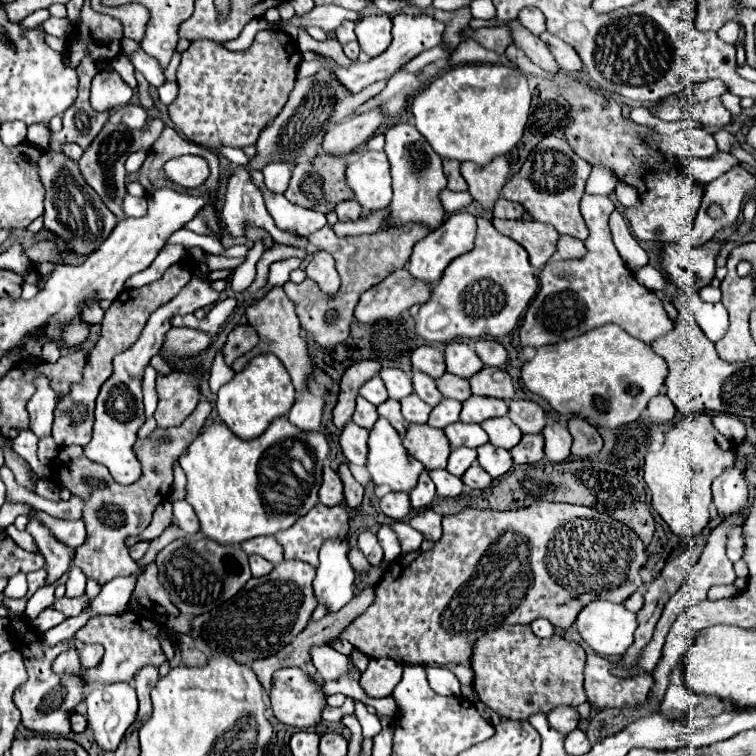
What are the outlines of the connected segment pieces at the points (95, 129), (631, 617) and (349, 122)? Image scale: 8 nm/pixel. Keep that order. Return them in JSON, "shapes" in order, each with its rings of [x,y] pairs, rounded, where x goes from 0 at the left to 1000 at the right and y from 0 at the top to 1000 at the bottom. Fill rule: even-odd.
{"shapes":[[[[111,75],[111,81],[101,86],[101,97],[106,104],[101,139],[85,147],[85,155],[82,155],[85,168],[79,176],[69,179],[69,194],[74,200],[82,200],[82,192],[90,187],[103,189],[108,197],[114,197],[138,168],[138,165],[130,165],[130,149],[119,139],[119,107],[130,97],[122,75]]],[[[780,795],[762,816],[767,843],[799,869],[823,869],[839,848],[841,829],[841,813],[807,795]]],[[[500,144],[460,155],[431,173],[426,200],[431,205],[460,205],[476,192],[481,192],[497,176],[503,163],[505,163],[505,149]]]]}

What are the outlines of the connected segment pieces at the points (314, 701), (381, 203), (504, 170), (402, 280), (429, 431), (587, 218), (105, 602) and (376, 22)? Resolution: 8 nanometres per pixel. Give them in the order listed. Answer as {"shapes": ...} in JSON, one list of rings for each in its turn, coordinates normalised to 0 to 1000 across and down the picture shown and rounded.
{"shapes":[[[[392,882],[370,885],[362,890],[357,927],[360,927],[360,938],[368,954],[397,962],[397,964],[421,959],[426,954],[426,938],[431,935],[431,919],[426,911],[426,901],[413,901],[413,896],[402,890],[402,885],[392,885]]],[[[479,200],[474,210],[460,216],[458,239],[484,279],[508,276],[519,266],[516,218],[508,200]]],[[[653,208],[646,218],[632,221],[627,216],[611,216],[611,234],[619,242],[619,253],[638,271],[638,276],[651,279],[653,269],[664,261],[664,247],[669,245],[675,229],[675,216],[669,208]]],[[[526,356],[511,366],[505,374],[495,377],[478,390],[468,419],[474,422],[476,430],[497,427],[495,422],[521,422],[550,401],[563,401],[566,393],[569,393],[569,377],[561,377],[558,372],[548,369],[537,356]]],[[[540,562],[534,575],[534,591],[545,604],[550,604],[556,612],[561,612],[563,623],[569,620],[587,620],[595,589],[587,578],[585,567],[574,567],[569,562]]],[[[772,255],[767,266],[767,282],[780,306],[778,316],[772,319],[778,335],[770,343],[725,345],[720,351],[712,366],[714,385],[704,396],[688,433],[690,456],[701,456],[709,462],[717,456],[733,456],[802,427],[820,430],[836,446],[852,451],[854,456],[889,438],[892,427],[884,419],[876,398],[865,390],[865,385],[854,382],[839,369],[839,361],[828,353],[815,324],[810,321],[804,287],[812,276],[815,274],[810,261]]],[[[153,763],[143,769],[132,787],[119,798],[122,808],[130,813],[159,813],[167,808],[172,784],[177,779],[177,763]]],[[[508,17],[479,22],[471,30],[471,49],[476,57],[476,65],[487,70],[489,75],[497,75],[508,70],[519,54],[519,25]]]]}

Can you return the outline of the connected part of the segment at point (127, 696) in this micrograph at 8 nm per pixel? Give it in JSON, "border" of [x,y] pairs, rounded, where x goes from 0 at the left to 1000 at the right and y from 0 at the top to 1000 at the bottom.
{"border":[[[148,903],[148,906],[132,906],[127,911],[122,911],[114,922],[111,922],[111,933],[114,933],[114,954],[116,954],[116,967],[122,970],[124,980],[130,988],[135,988],[138,993],[148,993],[159,985],[159,978],[164,975],[167,964],[177,956],[180,951],[180,940],[183,940],[183,925],[180,925],[180,914],[175,906],[169,903]]]}

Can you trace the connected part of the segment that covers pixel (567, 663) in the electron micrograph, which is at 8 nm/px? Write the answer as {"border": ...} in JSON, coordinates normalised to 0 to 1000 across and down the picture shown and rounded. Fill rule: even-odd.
{"border":[[[701,827],[659,829],[659,832],[638,840],[627,851],[627,864],[624,864],[627,914],[632,917],[632,922],[635,922],[635,927],[640,933],[646,933],[659,946],[672,948],[672,951],[698,951],[706,943],[725,946],[730,938],[735,938],[735,933],[765,935],[765,933],[775,930],[772,880],[775,880],[775,864],[759,848],[751,848],[751,845],[746,845],[741,840],[714,845],[714,843],[709,843],[704,837]]]}

